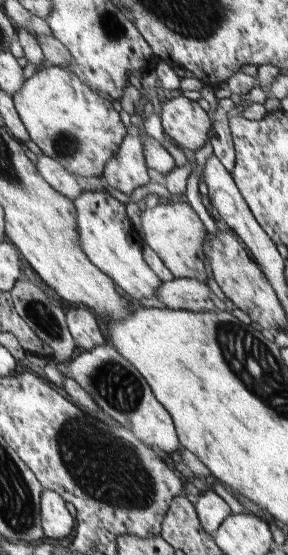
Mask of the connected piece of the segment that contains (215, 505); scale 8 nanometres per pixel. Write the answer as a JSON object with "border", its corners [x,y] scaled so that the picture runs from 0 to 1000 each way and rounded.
{"border":[[[722,881],[691,892],[677,917],[715,959],[743,962],[806,926],[799,912],[747,885]]]}

